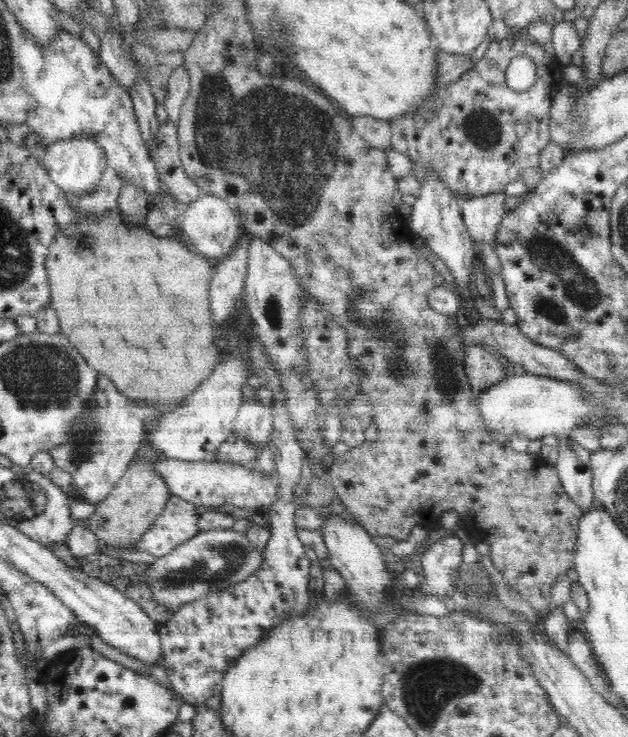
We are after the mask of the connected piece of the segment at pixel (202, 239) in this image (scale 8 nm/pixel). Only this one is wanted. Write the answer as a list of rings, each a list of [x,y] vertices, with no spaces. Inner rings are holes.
[[[200,195],[188,204],[181,220],[185,242],[199,255],[208,259],[223,259],[236,247],[242,227],[238,215],[224,199],[214,195]]]

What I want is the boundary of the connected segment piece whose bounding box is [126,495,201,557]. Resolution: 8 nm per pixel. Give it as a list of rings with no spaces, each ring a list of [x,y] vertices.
[[[172,495],[164,507],[164,512],[142,536],[140,542],[126,550],[147,552],[157,557],[164,556],[199,534],[200,516],[196,505]]]

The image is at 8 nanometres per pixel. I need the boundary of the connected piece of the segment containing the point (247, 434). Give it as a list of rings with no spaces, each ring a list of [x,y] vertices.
[[[257,398],[245,399],[233,422],[233,434],[245,438],[256,449],[266,447],[273,431],[270,407]]]

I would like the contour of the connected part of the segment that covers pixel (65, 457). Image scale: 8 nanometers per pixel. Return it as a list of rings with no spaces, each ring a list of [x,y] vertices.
[[[98,376],[96,390],[94,390],[92,398],[88,400],[86,410],[76,416],[73,423],[70,424],[67,440],[59,448],[48,452],[54,460],[55,467],[72,476],[73,486],[76,488],[76,499],[96,505],[110,495],[112,488],[115,488],[115,485],[122,479],[127,468],[134,461],[135,454],[141,448],[146,422],[142,414],[144,412],[142,412],[140,404],[136,404],[134,400],[120,394],[108,378]]]

